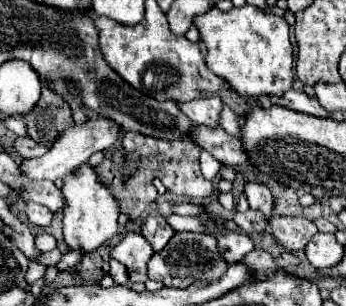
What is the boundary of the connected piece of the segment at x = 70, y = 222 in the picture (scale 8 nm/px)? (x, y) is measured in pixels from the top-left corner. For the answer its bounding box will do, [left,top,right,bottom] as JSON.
[63,165,117,255]

